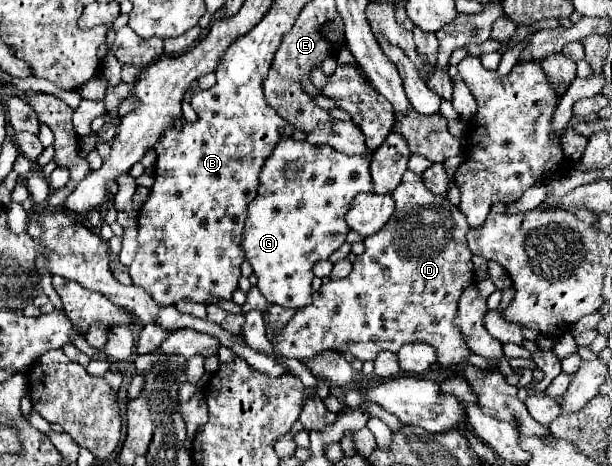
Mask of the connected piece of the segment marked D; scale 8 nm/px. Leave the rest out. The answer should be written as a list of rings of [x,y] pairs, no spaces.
[[[411,170],[403,174],[401,184],[395,188],[391,196],[397,206],[395,216],[391,216],[391,220],[377,234],[371,234],[363,240],[365,252],[353,262],[353,270],[347,278],[323,284],[317,294],[313,292],[311,304],[299,308],[295,316],[287,322],[287,326],[273,336],[273,352],[277,356],[299,360],[299,356],[311,356],[311,352],[335,350],[349,352],[359,360],[375,360],[381,350],[399,352],[399,348],[405,344],[429,344],[437,352],[435,366],[443,370],[451,370],[455,366],[453,374],[467,380],[467,384],[471,386],[483,408],[487,408],[487,412],[495,412],[495,416],[513,424],[517,424],[515,416],[519,416],[521,432],[533,436],[547,436],[549,430],[529,416],[525,404],[517,398],[517,386],[509,386],[499,370],[481,370],[477,366],[463,364],[471,356],[471,350],[465,344],[461,328],[453,322],[457,318],[459,296],[465,284],[473,282],[473,254],[467,248],[465,240],[465,234],[469,230],[465,216],[445,196],[429,192],[423,184],[421,174],[415,174]]]

